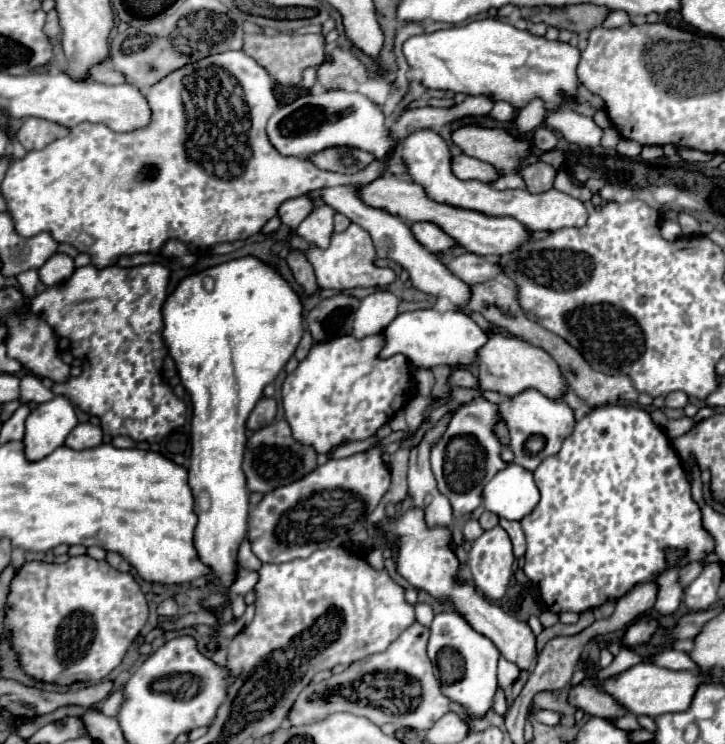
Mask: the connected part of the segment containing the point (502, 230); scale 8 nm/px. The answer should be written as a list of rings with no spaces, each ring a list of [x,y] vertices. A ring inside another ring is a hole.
[[[393,174],[375,178],[369,184],[359,186],[361,190],[361,200],[367,206],[377,206],[379,210],[389,210],[389,214],[399,216],[403,222],[433,222],[435,226],[441,226],[457,244],[461,244],[467,252],[481,254],[481,256],[501,256],[517,250],[521,242],[531,240],[531,230],[525,230],[521,222],[509,216],[487,216],[475,210],[465,210],[465,208],[455,208],[449,204],[439,204],[433,202],[427,194],[425,188],[413,180],[399,180]]]

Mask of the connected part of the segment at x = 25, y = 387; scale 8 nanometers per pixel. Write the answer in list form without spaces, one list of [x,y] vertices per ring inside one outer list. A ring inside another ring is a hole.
[[[27,374],[27,378],[21,380],[21,402],[41,404],[41,402],[49,402],[53,398],[55,398],[55,394],[49,388],[45,388],[37,376]]]

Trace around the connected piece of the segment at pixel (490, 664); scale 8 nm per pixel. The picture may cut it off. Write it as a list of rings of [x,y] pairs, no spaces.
[[[445,610],[435,614],[435,620],[431,624],[431,638],[427,646],[429,660],[433,662],[433,668],[437,670],[441,692],[449,698],[465,706],[465,710],[479,718],[483,716],[491,704],[497,690],[497,660],[499,650],[485,638],[483,634],[477,634],[457,610]]]

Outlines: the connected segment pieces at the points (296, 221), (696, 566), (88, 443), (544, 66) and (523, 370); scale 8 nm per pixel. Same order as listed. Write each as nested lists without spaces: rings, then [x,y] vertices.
[[[299,196],[299,198],[283,202],[279,208],[279,216],[281,216],[281,222],[289,228],[289,232],[295,234],[297,226],[313,212],[313,208],[315,204],[309,196]]]
[[[701,560],[701,562],[691,562],[685,570],[679,572],[679,580],[681,580],[681,584],[683,584],[683,586],[689,586],[689,584],[701,574],[701,570],[703,570],[705,566],[707,566],[707,562],[703,562],[703,560]]]
[[[89,422],[85,424],[77,424],[67,440],[65,440],[65,446],[73,448],[73,450],[85,450],[85,448],[93,448],[93,446],[99,446],[103,442],[103,432],[99,426],[93,426]]]
[[[485,18],[475,20],[471,24],[465,24],[461,28],[447,28],[437,30],[433,34],[421,34],[413,36],[403,44],[403,54],[411,68],[417,68],[423,72],[423,86],[425,88],[439,88],[439,90],[453,90],[463,94],[485,94],[493,100],[505,100],[513,106],[521,108],[533,98],[543,98],[545,108],[553,110],[555,106],[565,104],[565,94],[577,94],[577,62],[579,62],[579,50],[575,46],[563,44],[563,42],[549,42],[545,38],[533,36],[529,32],[517,30],[515,26],[501,22],[497,18]]]
[[[489,334],[489,342],[479,350],[479,386],[481,390],[497,390],[503,396],[515,396],[523,390],[539,390],[547,398],[561,400],[567,392],[561,370],[545,350],[519,340],[515,336]]]

